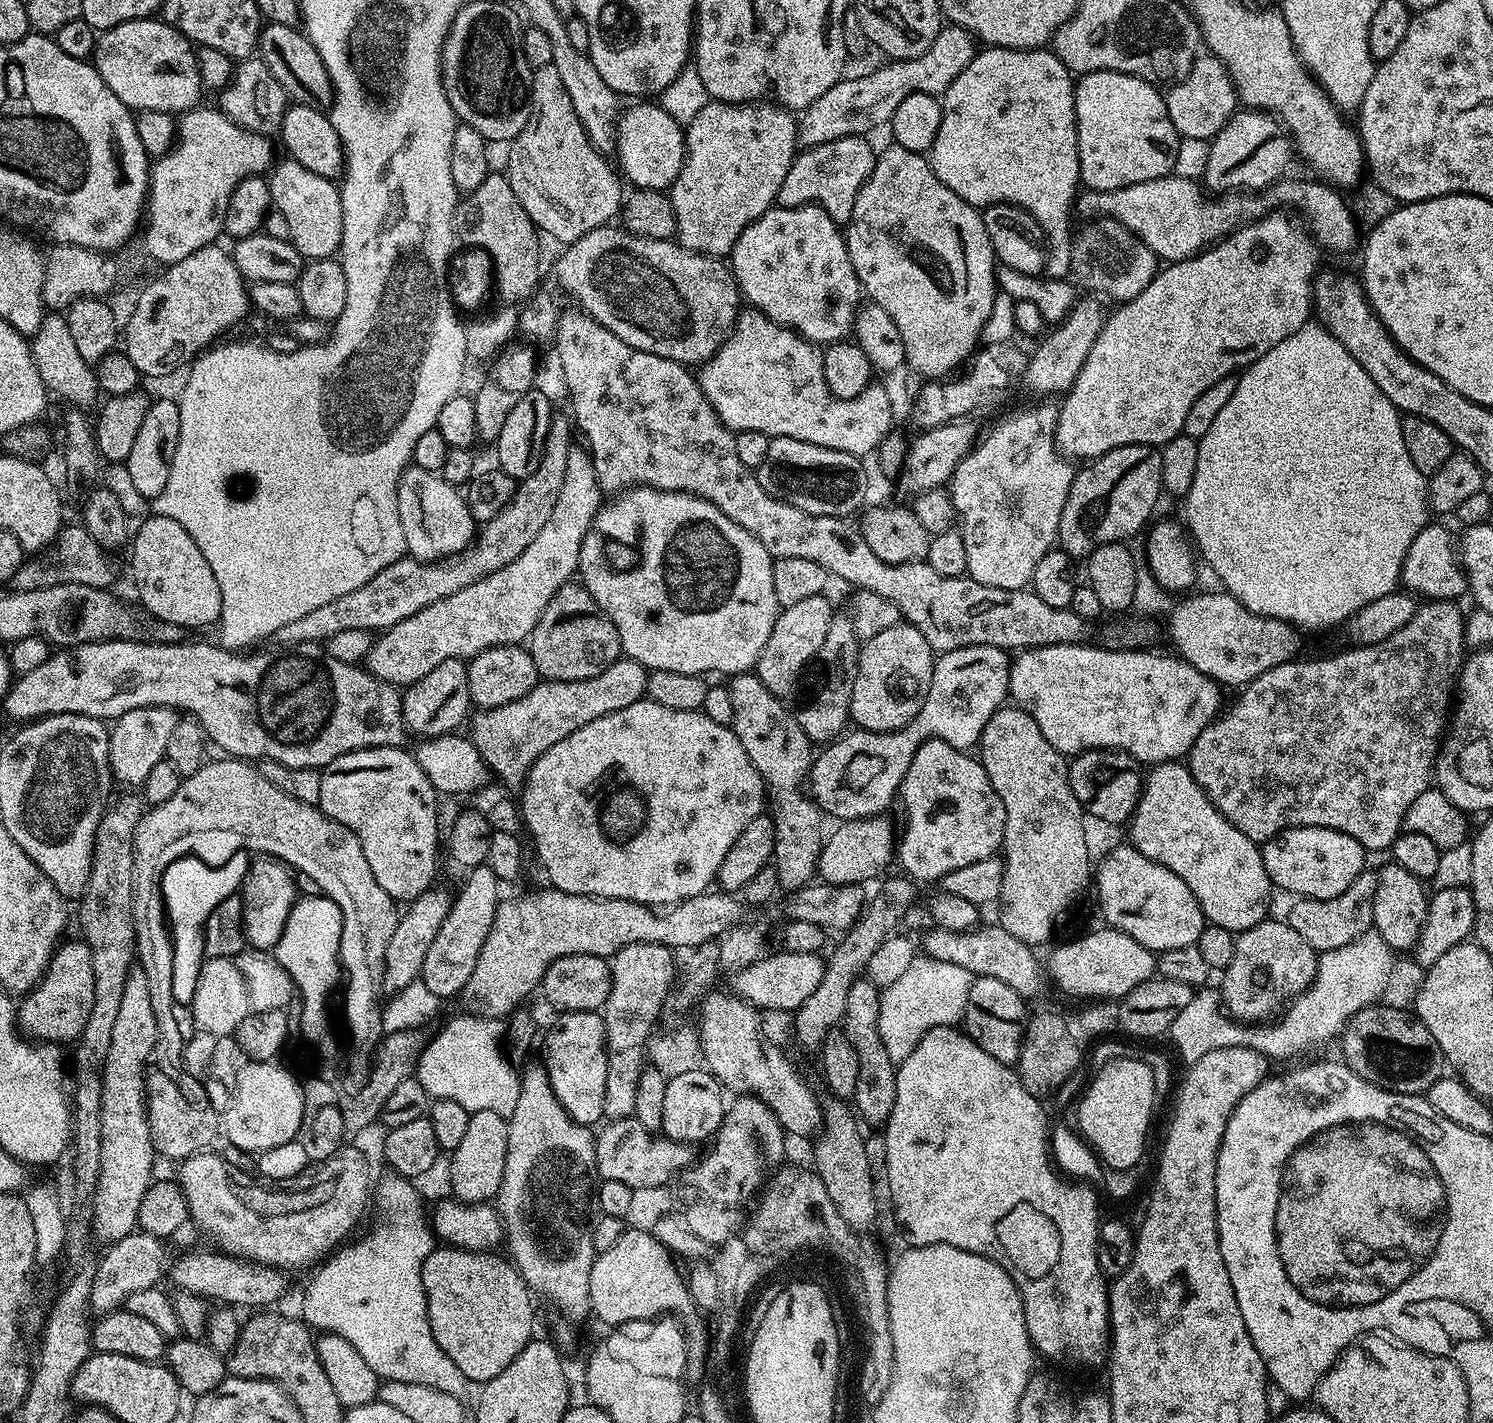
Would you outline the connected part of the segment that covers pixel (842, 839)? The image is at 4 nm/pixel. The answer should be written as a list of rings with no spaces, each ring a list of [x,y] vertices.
[[[881,814],[837,823],[837,828],[827,833],[824,846],[820,849],[819,879],[825,884],[863,885],[864,880],[875,881],[883,877],[889,871],[888,863],[894,860],[898,848],[898,836],[895,831],[892,833],[892,824],[888,818]]]

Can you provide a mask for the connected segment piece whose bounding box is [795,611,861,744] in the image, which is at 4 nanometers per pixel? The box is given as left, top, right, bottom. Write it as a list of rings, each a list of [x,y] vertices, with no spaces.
[[[837,611],[832,617],[830,626],[826,629],[825,641],[820,647],[819,661],[823,662],[824,682],[814,700],[806,705],[795,718],[808,739],[824,744],[843,733],[850,720],[850,697],[854,692],[854,680],[857,678],[858,658],[860,657],[861,641],[858,640],[852,617],[847,611]]]

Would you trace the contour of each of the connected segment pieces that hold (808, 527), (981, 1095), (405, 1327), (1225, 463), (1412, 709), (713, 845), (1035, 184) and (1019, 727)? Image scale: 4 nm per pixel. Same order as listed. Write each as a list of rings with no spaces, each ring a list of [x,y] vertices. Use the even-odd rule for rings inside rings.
[[[583,310],[575,311],[561,311],[559,313],[556,322],[556,335],[554,337],[556,360],[560,363],[561,374],[564,375],[564,384],[568,387],[569,394],[572,395],[571,419],[574,421],[579,435],[580,432],[584,435],[585,441],[583,440],[583,443],[586,445],[588,454],[592,458],[594,474],[605,493],[612,492],[608,494],[619,494],[627,489],[643,486],[666,490],[667,492],[689,492],[695,496],[700,496],[703,500],[708,500],[714,506],[718,506],[718,510],[722,510],[722,514],[726,514],[726,518],[738,522],[738,526],[742,526],[742,530],[750,530],[750,534],[754,534],[754,538],[758,538],[758,542],[762,542],[762,546],[766,546],[766,550],[773,558],[806,558],[809,562],[818,562],[818,566],[822,566],[828,571],[829,577],[836,578],[836,576],[841,576],[846,583],[856,584],[855,587],[857,589],[865,588],[874,594],[882,594],[882,598],[887,598],[888,601],[894,602],[894,606],[898,606],[901,617],[918,630],[922,630],[922,638],[926,638],[926,642],[930,642],[933,653],[936,654],[958,650],[966,646],[978,646],[979,644],[998,646],[1005,650],[1013,650],[1012,648],[1016,648],[1015,650],[1027,650],[1029,648],[1041,648],[1042,646],[1054,646],[1055,644],[1084,644],[1091,632],[1093,635],[1093,625],[1086,618],[1078,618],[1078,614],[1074,614],[1071,608],[1059,608],[1058,606],[1050,606],[1048,603],[1042,602],[1042,598],[1038,598],[1038,594],[1028,588],[1002,590],[994,586],[982,586],[982,582],[973,580],[967,574],[962,576],[938,574],[938,570],[934,570],[934,566],[930,566],[923,560],[919,560],[918,562],[902,562],[901,564],[882,562],[882,558],[878,558],[878,554],[874,554],[874,550],[870,550],[870,546],[866,546],[864,536],[860,532],[859,527],[852,525],[851,528],[848,525],[849,521],[847,519],[839,516],[815,516],[798,506],[787,504],[785,500],[777,500],[775,496],[771,496],[758,482],[753,469],[742,466],[742,462],[738,459],[738,453],[734,450],[736,437],[732,429],[720,423],[718,414],[712,409],[710,402],[706,398],[706,394],[700,388],[699,379],[693,373],[691,376],[688,373],[691,371],[685,365],[674,362],[670,358],[662,358],[653,352],[634,350],[634,346],[626,346],[626,342],[622,342],[622,338],[618,338],[618,334],[610,334],[610,330],[606,330],[606,326],[602,326],[593,316],[588,315],[587,312]]]
[[[956,1026],[932,1028],[914,1046],[910,1058],[906,1058],[896,1070],[896,1097],[894,1110],[890,1114],[884,1132],[884,1172],[888,1175],[888,1192],[892,1195],[892,1208],[896,1211],[896,1220],[904,1231],[907,1243],[914,1248],[945,1244],[958,1250],[966,1250],[970,1254],[985,1256],[994,1261],[1016,1284],[1020,1292],[1026,1330],[1032,1340],[1032,1347],[1048,1360],[1069,1360],[1072,1364],[1105,1363],[1110,1347],[1110,1321],[1108,1318],[1109,1281],[1102,1274],[1096,1257],[1096,1243],[1102,1223],[1100,1204],[1091,1187],[1072,1178],[1065,1178],[1054,1167],[1050,1155],[1050,1123],[1044,1117],[1044,1108],[1037,1097],[1022,1086],[1019,1071],[1015,1067],[998,1062],[968,1037],[968,1033]]]
[[[388,1174],[381,1184],[379,1181],[375,1185],[374,1204],[380,1207],[380,1221],[369,1230],[368,1236],[362,1237],[357,1244],[339,1247],[311,1273],[312,1281],[304,1288],[302,1319],[321,1333],[336,1333],[350,1342],[381,1381],[420,1383],[460,1398],[470,1388],[470,1382],[466,1374],[462,1374],[462,1370],[446,1358],[442,1346],[434,1342],[434,1334],[430,1330],[426,1294],[422,1286],[422,1266],[433,1248],[437,1247],[438,1240],[426,1215],[426,1208],[424,1212],[420,1192],[412,1184],[415,1183],[407,1176]]]
[[[1319,322],[1303,324],[1301,328],[1294,330],[1294,334],[1290,334],[1290,338],[1282,338],[1282,342],[1278,342],[1278,346],[1274,346],[1274,350],[1262,354],[1262,358],[1258,358],[1239,373],[1234,386],[1234,394],[1230,394],[1226,406],[1222,406],[1222,410],[1218,410],[1218,415],[1214,417],[1214,423],[1210,425],[1210,430],[1206,430],[1206,434],[1198,441],[1198,470],[1194,470],[1194,482],[1188,491],[1186,503],[1188,505],[1184,508],[1185,517],[1183,516],[1183,519],[1186,521],[1187,531],[1194,541],[1197,553],[1202,557],[1203,563],[1205,560],[1212,567],[1213,574],[1224,583],[1221,584],[1223,591],[1230,593],[1238,602],[1242,602],[1242,606],[1246,606],[1246,610],[1259,616],[1285,620],[1287,624],[1295,624],[1300,630],[1305,630],[1304,628],[1332,628],[1335,624],[1336,627],[1343,625],[1344,621],[1349,620],[1362,606],[1382,598],[1382,594],[1397,591],[1400,584],[1402,562],[1406,558],[1406,550],[1410,550],[1410,542],[1414,542],[1414,538],[1418,538],[1418,534],[1430,520],[1428,481],[1425,473],[1420,472],[1418,466],[1414,466],[1414,461],[1410,459],[1410,454],[1406,450],[1406,438],[1402,438],[1401,412],[1392,405],[1390,398],[1386,398],[1386,394],[1382,394],[1382,390],[1374,382],[1374,378],[1370,378],[1370,374],[1366,374],[1366,370],[1362,370],[1362,366],[1358,366],[1358,362],[1354,362],[1354,354],[1350,354],[1350,350],[1346,350],[1346,346],[1338,338],[1334,338],[1334,334],[1330,334],[1330,330]]]
[[[1429,600],[1421,603],[1416,609],[1414,618],[1410,618],[1410,622],[1406,622],[1406,626],[1402,626],[1402,630],[1394,630],[1394,634],[1390,634],[1390,638],[1386,638],[1377,644],[1361,644],[1359,646],[1345,647],[1345,652],[1336,652],[1333,656],[1324,656],[1321,660],[1304,660],[1305,658],[1297,658],[1274,666],[1274,670],[1266,670],[1266,674],[1258,674],[1258,678],[1254,678],[1254,682],[1243,685],[1239,689],[1240,697],[1233,702],[1232,705],[1225,707],[1223,711],[1217,715],[1216,719],[1209,722],[1206,730],[1202,730],[1202,734],[1198,734],[1198,738],[1194,742],[1194,746],[1189,750],[1186,757],[1186,763],[1190,774],[1194,778],[1194,782],[1198,784],[1206,794],[1206,798],[1210,798],[1210,802],[1214,802],[1216,809],[1225,816],[1234,827],[1242,830],[1242,834],[1246,834],[1246,838],[1263,842],[1272,840],[1276,835],[1286,828],[1329,828],[1330,830],[1338,830],[1342,834],[1350,834],[1350,838],[1354,838],[1363,848],[1369,853],[1380,852],[1391,849],[1392,843],[1395,842],[1396,837],[1400,835],[1404,827],[1404,815],[1406,810],[1410,809],[1410,804],[1414,802],[1414,798],[1418,794],[1422,794],[1433,783],[1434,769],[1436,766],[1436,754],[1440,750],[1440,741],[1446,731],[1446,721],[1450,716],[1450,701],[1454,696],[1453,681],[1457,679],[1460,671],[1462,661],[1465,659],[1466,641],[1464,639],[1464,625],[1466,623],[1465,613],[1460,613],[1459,603],[1450,600]]]
[[[645,698],[634,702],[634,706],[626,706],[626,710],[614,710],[614,714],[606,714],[602,718],[594,718],[594,722],[586,722],[582,730],[574,730],[570,738],[562,738],[562,742],[550,746],[550,750],[543,752],[528,771],[518,803],[524,814],[527,835],[532,835],[532,840],[536,843],[536,856],[548,875],[547,883],[551,887],[566,894],[618,898],[639,904],[663,906],[677,904],[691,896],[701,896],[713,887],[726,854],[730,854],[730,846],[738,842],[738,834],[742,834],[748,823],[765,811],[766,789],[763,778],[750,758],[746,758],[742,742],[738,742],[729,725],[706,718],[702,710],[670,710],[670,706],[662,706]]]
[[[985,47],[954,78],[942,97],[942,126],[930,153],[934,174],[958,198],[981,210],[991,204],[1013,204],[1026,210],[1048,237],[1048,261],[1043,275],[1067,280],[1072,270],[1072,216],[1078,199],[1080,155],[1076,129],[1076,85],[1073,73],[1051,50]]]
[[[1019,706],[1002,707],[994,714],[994,718],[990,718],[990,722],[986,722],[986,730],[982,730],[982,734],[980,735],[978,759],[981,766],[986,770],[986,778],[990,778],[990,782],[994,786],[998,798],[1002,798],[1002,806],[1006,806],[1006,826],[1004,827],[1004,842],[1002,845],[1004,873],[1000,879],[1000,899],[998,901],[998,909],[1000,908],[999,927],[1004,928],[1006,934],[1014,934],[1014,938],[1018,938],[1026,945],[1037,946],[1036,944],[1044,944],[1055,934],[1056,927],[1059,926],[1060,919],[1067,914],[1068,908],[1074,907],[1083,898],[1084,890],[1087,884],[1088,887],[1090,884],[1088,832],[1084,829],[1086,813],[1083,806],[1078,802],[1078,798],[1074,798],[1074,790],[1070,790],[1068,760],[1065,753],[1054,750],[1054,746],[1050,746],[1050,742],[1046,742],[1046,734],[1042,734],[1042,730],[1038,730],[1038,722],[1034,722],[1034,718],[1030,718],[1030,714]]]

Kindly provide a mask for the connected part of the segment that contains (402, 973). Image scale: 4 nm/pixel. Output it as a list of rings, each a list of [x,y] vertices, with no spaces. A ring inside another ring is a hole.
[[[433,886],[407,905],[408,912],[399,913],[394,935],[390,937],[390,943],[386,946],[382,987],[385,993],[391,994],[402,990],[410,986],[410,982],[420,978],[422,962],[426,962],[426,953],[430,951],[442,922],[446,922],[446,914],[452,909],[452,901],[451,895],[447,896],[439,886]]]

